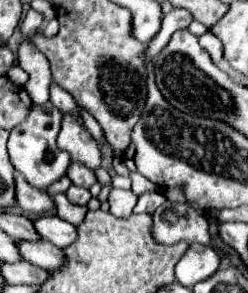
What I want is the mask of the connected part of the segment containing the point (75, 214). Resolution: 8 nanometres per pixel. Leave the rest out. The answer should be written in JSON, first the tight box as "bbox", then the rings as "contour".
{"bbox":[53,193,87,225],"contour":[[[63,193],[55,195],[53,201],[55,201],[55,207],[57,207],[57,215],[59,215],[61,219],[65,219],[65,221],[69,221],[69,223],[73,223],[73,225],[79,225],[79,223],[83,221],[83,217],[85,217],[85,213],[87,213],[87,207],[73,205]]]}

